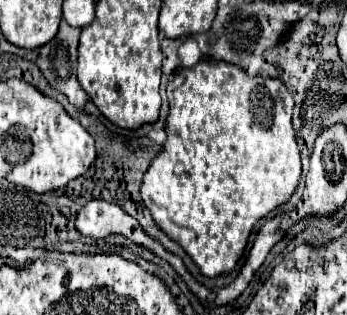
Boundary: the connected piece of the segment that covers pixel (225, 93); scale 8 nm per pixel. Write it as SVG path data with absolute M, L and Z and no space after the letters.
M198 61L194 67L182 69L180 73L176 73L172 77L166 91L168 91L168 101L170 101L170 113L168 113L168 121L166 121L168 139L166 139L162 151L158 153L158 157L152 161L146 175L144 175L142 201L150 209L156 225L192 257L192 261L198 265L202 275L206 275L206 277L226 275L240 261L240 257L246 249L246 241L248 241L256 221L266 217L272 209L284 205L298 187L302 169L300 169L300 153L298 153L296 137L294 137L294 129L292 129L292 107L294 107L292 95L286 91L282 81L268 77L268 87L266 87L264 83L258 81L258 77L248 77L244 69L240 69L232 63L224 63L224 61Z

